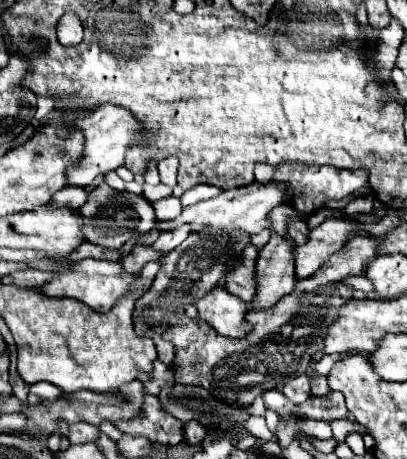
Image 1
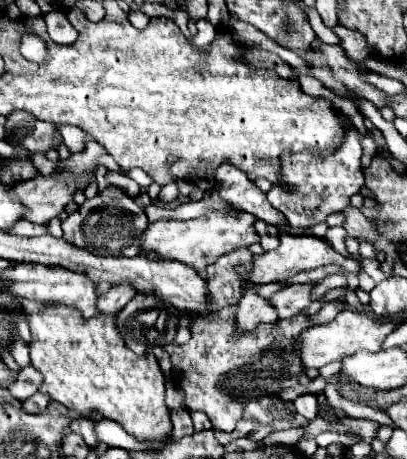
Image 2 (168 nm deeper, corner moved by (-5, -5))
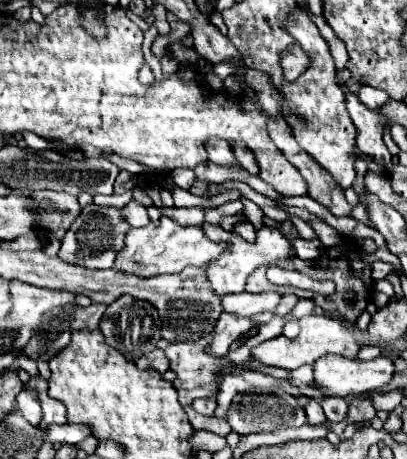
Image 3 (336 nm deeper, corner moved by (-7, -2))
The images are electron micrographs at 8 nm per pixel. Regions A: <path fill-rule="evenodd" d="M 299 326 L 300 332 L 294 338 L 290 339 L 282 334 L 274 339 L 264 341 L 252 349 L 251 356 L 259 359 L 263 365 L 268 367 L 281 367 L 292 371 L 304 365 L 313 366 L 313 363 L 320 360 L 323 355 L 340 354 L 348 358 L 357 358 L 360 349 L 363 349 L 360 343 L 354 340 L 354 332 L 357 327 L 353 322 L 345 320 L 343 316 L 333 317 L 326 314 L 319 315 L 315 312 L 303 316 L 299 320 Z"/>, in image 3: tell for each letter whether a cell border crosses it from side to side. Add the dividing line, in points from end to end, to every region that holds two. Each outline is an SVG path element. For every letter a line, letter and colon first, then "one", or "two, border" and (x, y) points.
A: one

